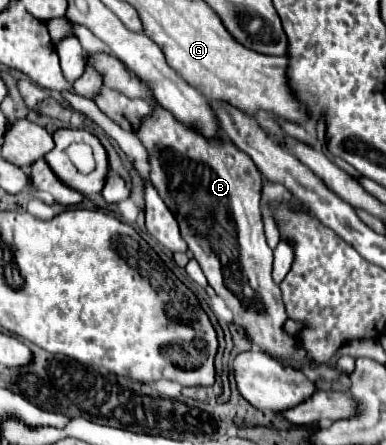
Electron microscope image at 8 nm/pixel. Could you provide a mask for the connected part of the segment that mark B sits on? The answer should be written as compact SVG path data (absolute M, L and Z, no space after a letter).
M86 53L86 63L102 75L102 83L130 99L144 99L152 111L140 119L134 135L142 141L150 161L150 183L164 199L180 225L194 259L200 263L210 287L226 301L254 345L276 355L284 365L298 369L316 367L308 361L306 351L296 347L296 339L282 331L286 311L280 287L272 281L273 250L268 247L260 215L262 175L258 167L226 135L206 139L198 129L180 123L168 109L156 103L148 83L132 75L126 65L108 53Z

